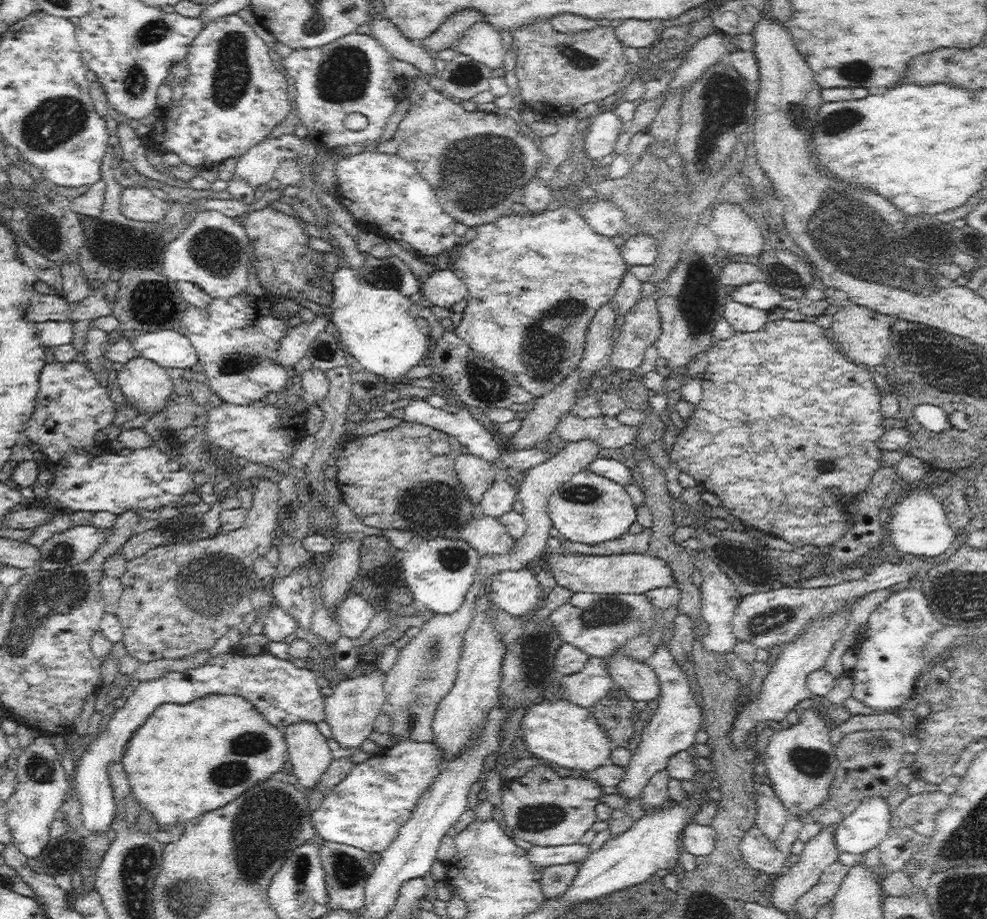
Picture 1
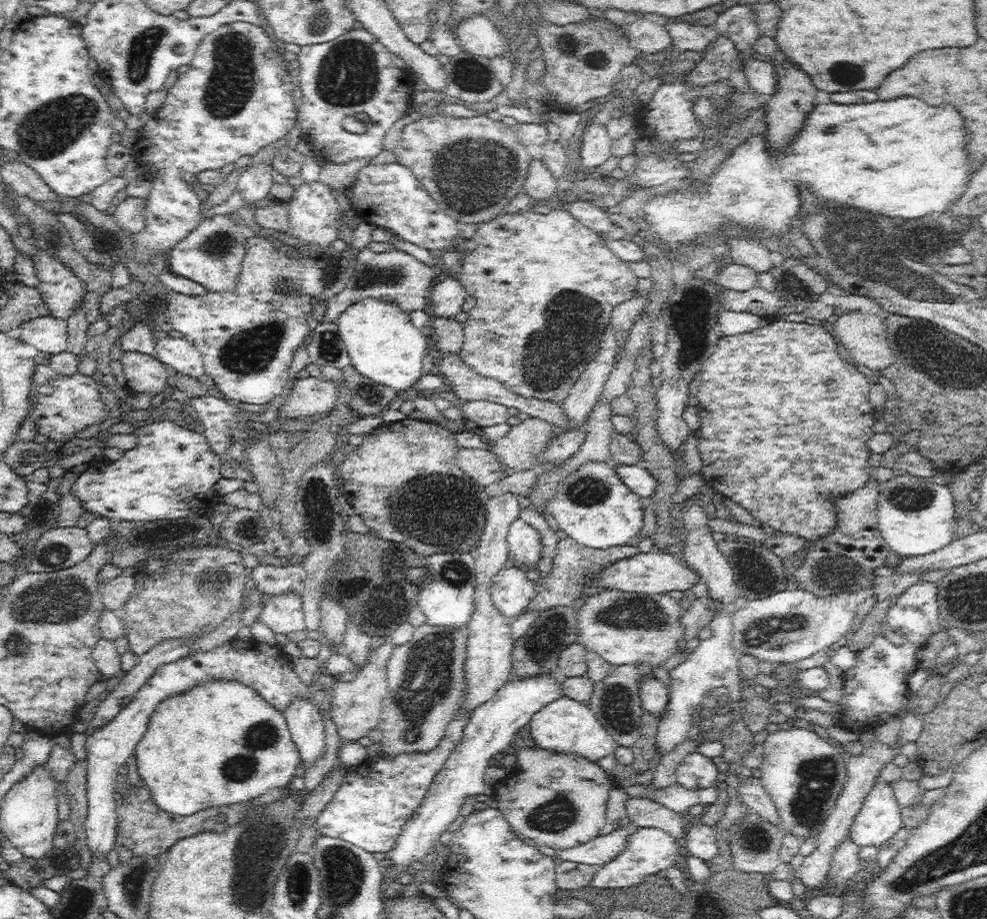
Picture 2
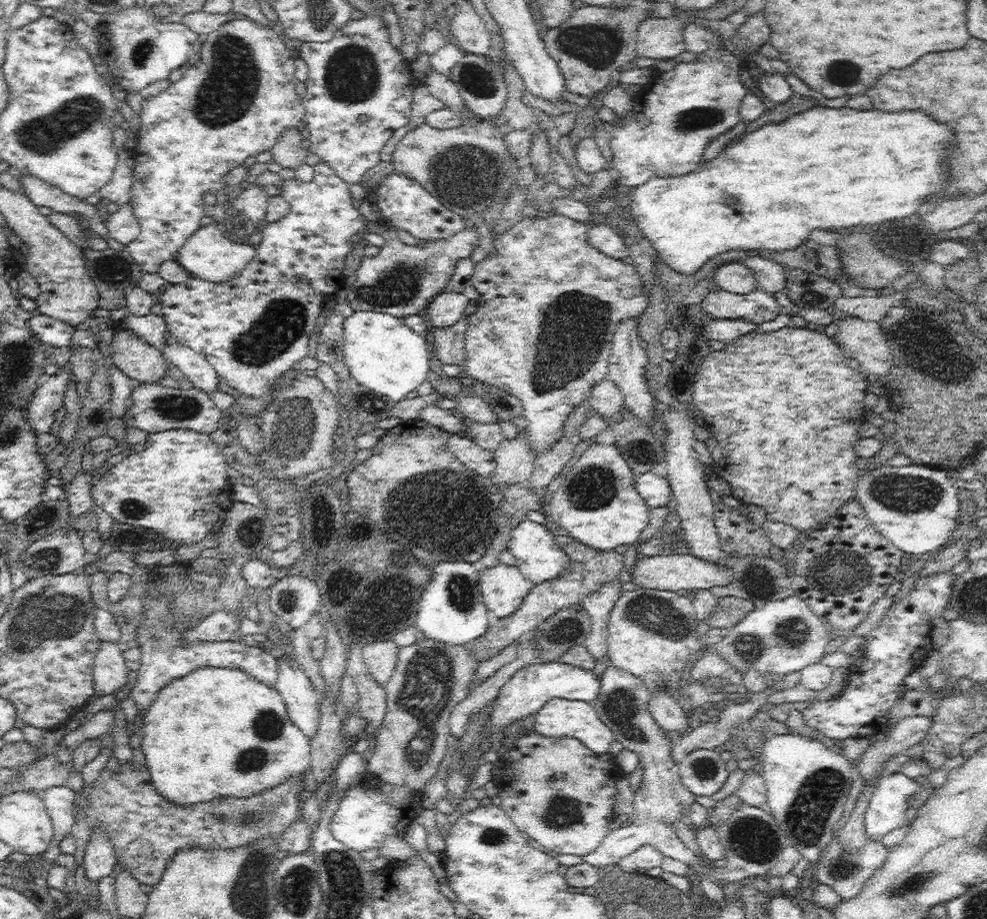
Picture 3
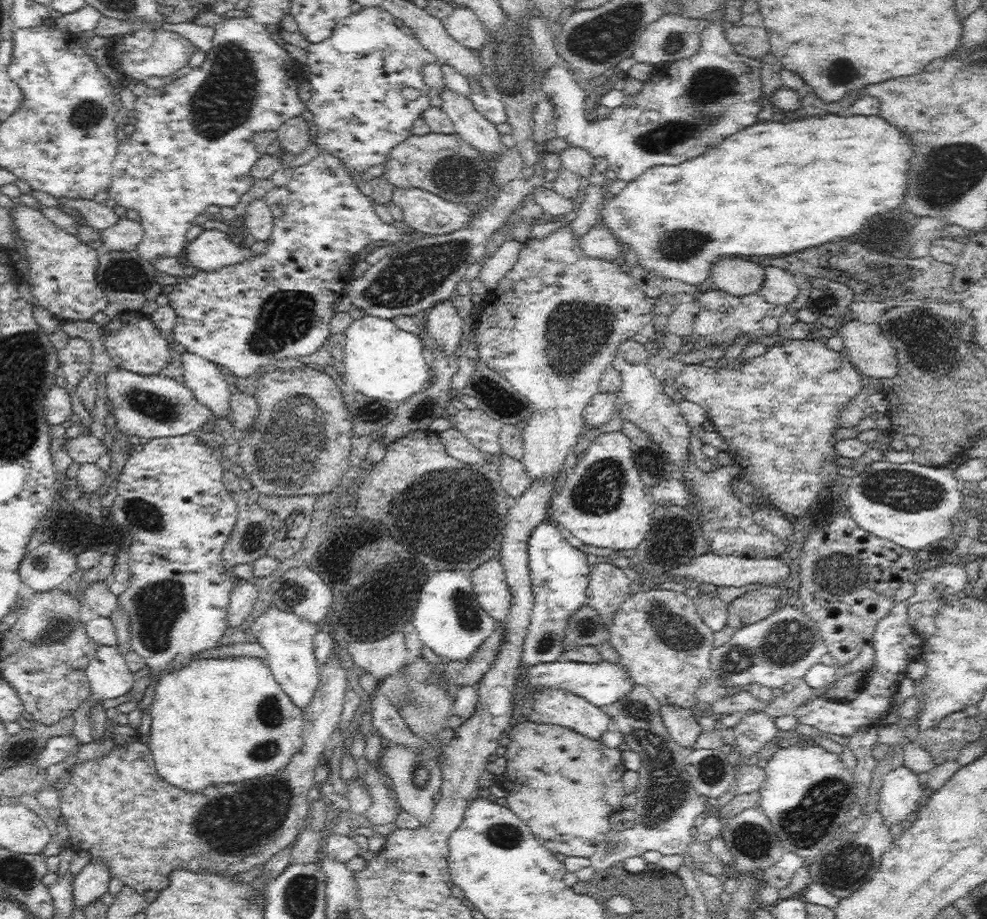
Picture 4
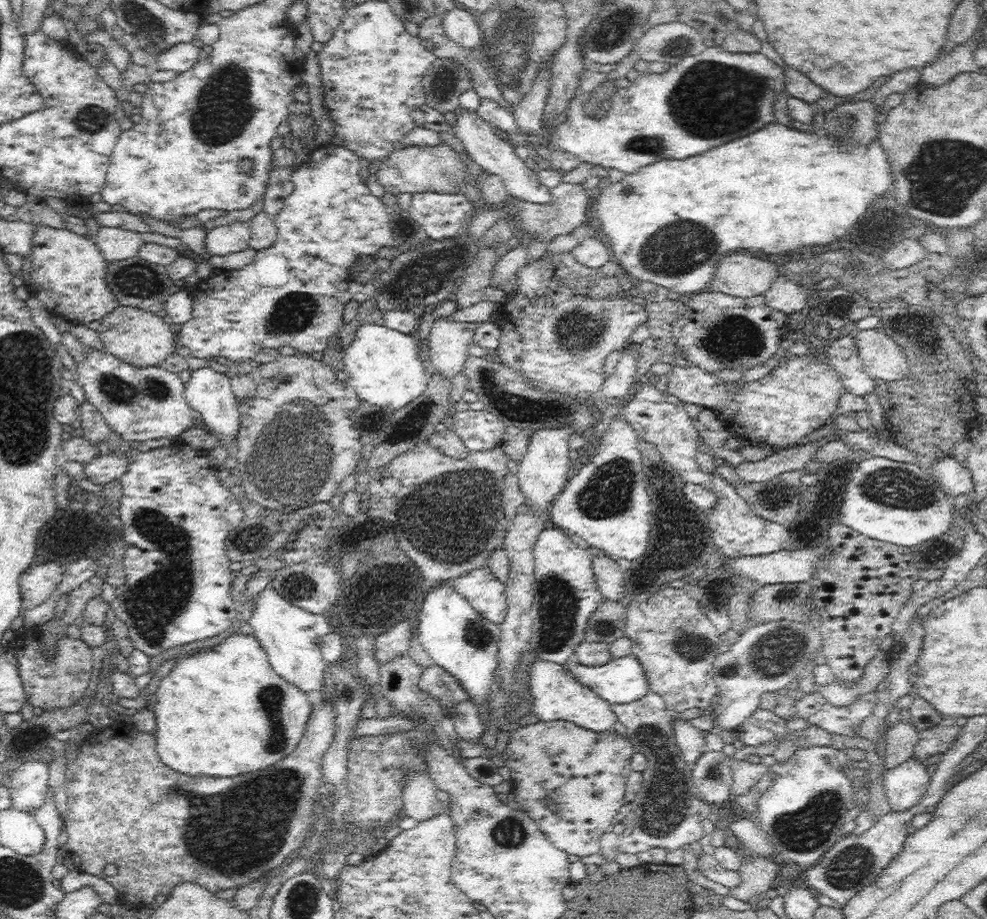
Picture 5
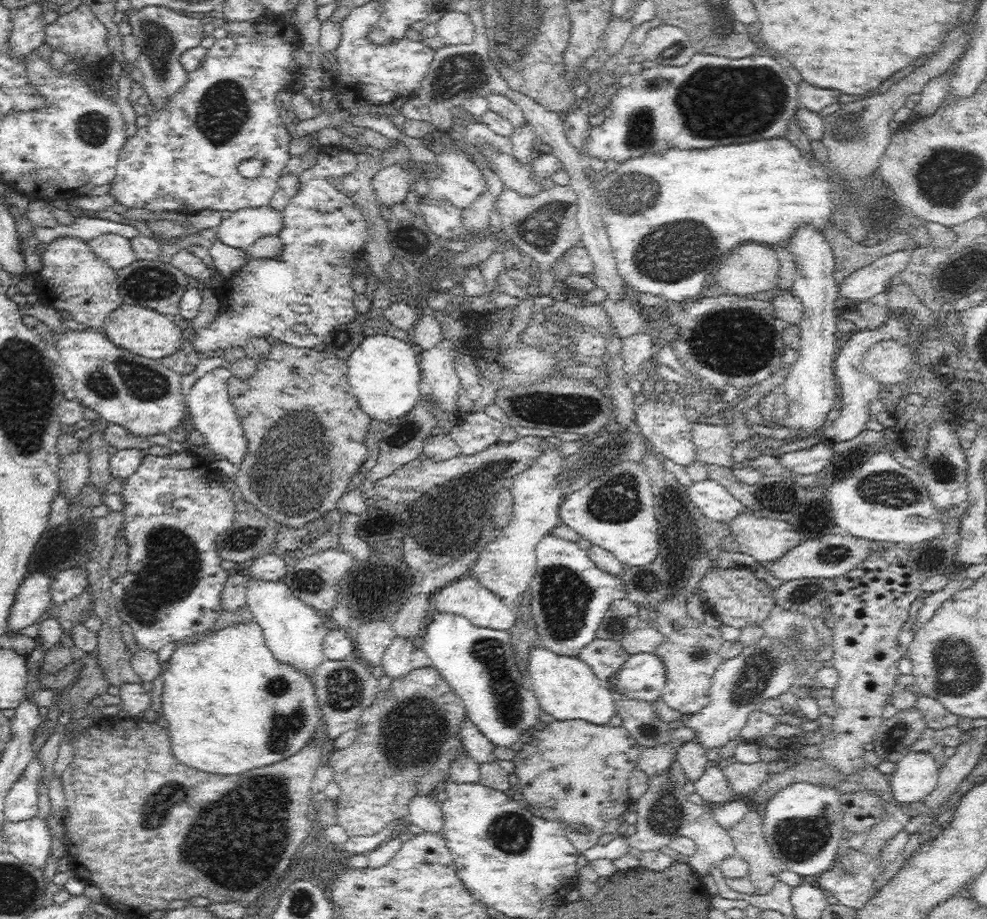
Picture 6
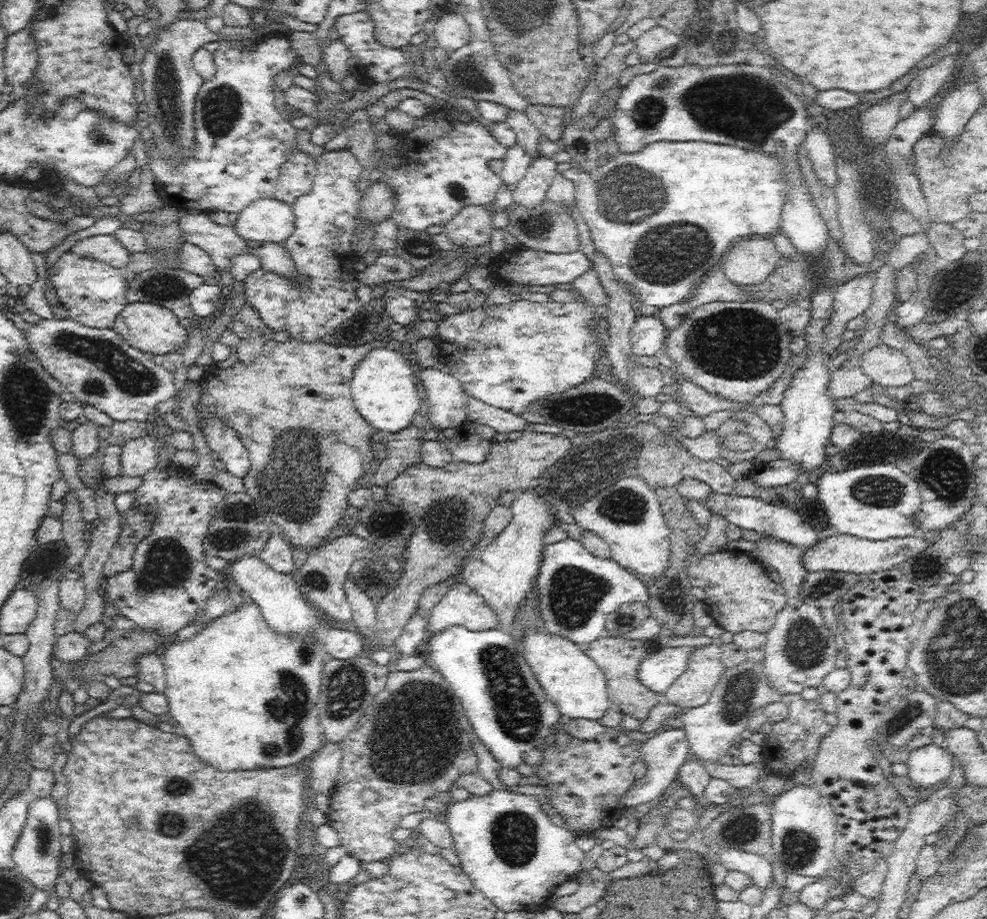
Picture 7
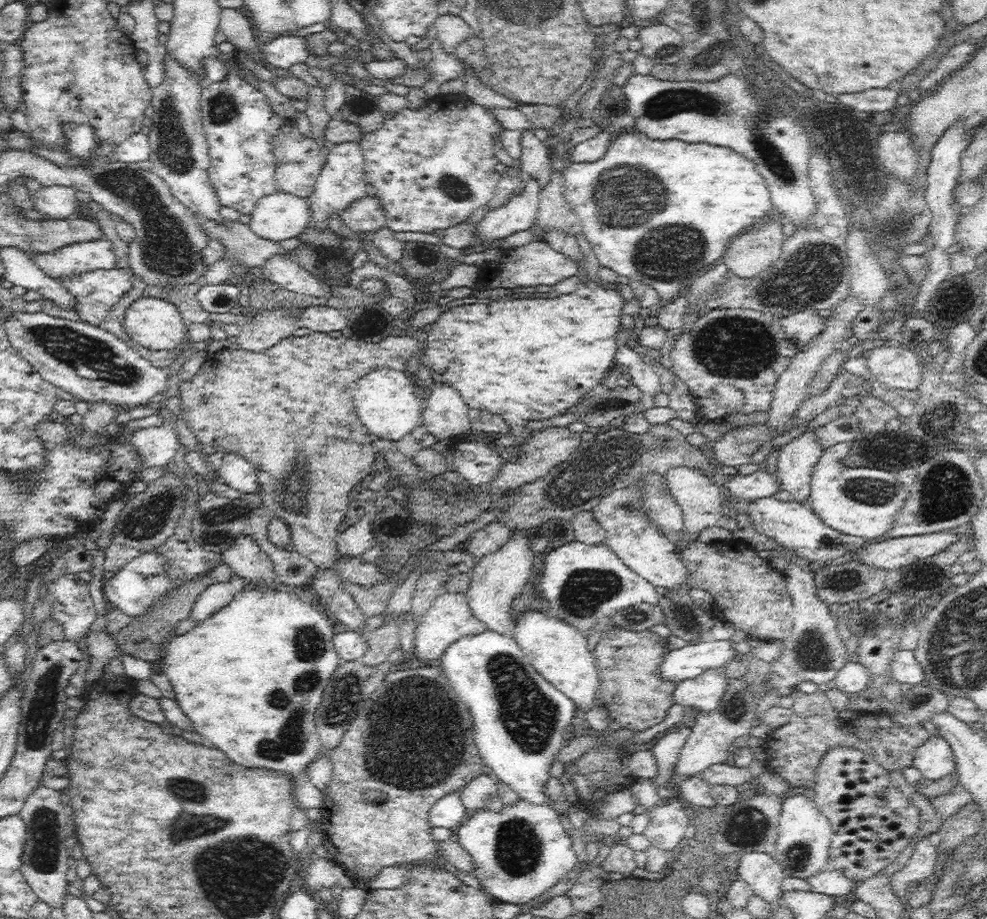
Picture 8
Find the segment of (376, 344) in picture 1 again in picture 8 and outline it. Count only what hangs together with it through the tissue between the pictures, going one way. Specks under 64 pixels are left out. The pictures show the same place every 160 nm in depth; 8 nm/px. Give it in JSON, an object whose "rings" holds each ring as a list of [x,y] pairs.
{"rings":[[[376,368],[358,379],[353,389],[353,404],[368,432],[380,438],[398,440],[423,424],[424,398],[416,391],[413,381],[409,373],[392,368]]]}

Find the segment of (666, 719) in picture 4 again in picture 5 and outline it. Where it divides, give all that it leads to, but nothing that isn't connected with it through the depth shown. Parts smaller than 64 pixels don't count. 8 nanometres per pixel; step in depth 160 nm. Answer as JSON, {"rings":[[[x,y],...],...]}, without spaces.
{"rings":[[[675,714],[672,716],[671,724],[674,729],[674,738],[677,743],[677,748],[684,757],[684,760],[692,766],[707,750],[704,732],[690,725],[688,720],[677,719],[677,716],[674,715]]]}

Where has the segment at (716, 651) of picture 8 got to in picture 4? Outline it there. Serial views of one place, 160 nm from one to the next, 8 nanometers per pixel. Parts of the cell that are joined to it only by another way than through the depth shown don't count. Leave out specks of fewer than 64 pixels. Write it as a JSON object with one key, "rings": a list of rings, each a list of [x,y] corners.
{"rings":[[[567,659],[564,662],[540,663],[529,668],[528,680],[533,690],[533,696],[536,691],[542,689],[564,689],[564,691],[585,698],[590,704],[601,708],[624,698],[626,694],[630,694],[632,686],[634,686],[628,671],[624,670],[620,663],[610,663],[603,660],[597,663],[585,663],[572,662]]]}

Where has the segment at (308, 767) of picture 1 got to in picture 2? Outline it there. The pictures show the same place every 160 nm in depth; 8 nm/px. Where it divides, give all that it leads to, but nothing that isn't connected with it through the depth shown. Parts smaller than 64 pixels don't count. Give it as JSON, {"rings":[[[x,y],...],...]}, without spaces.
{"rings":[[[294,699],[283,712],[288,730],[305,769],[322,758],[326,750],[325,724],[320,706],[310,699]]]}

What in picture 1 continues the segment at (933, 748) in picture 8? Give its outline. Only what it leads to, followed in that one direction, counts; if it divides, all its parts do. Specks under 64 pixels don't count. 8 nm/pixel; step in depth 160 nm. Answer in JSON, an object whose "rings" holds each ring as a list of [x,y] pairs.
{"rings":[[[880,796],[864,798],[860,806],[836,824],[834,843],[840,852],[865,854],[878,846],[890,832],[890,809]]]}

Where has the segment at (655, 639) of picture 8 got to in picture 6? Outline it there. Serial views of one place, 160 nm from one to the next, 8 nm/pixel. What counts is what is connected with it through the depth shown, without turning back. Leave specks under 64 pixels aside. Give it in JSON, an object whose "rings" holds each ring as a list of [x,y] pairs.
{"rings":[[[598,637],[584,646],[577,655],[580,660],[590,666],[606,686],[630,656],[631,654],[626,652],[620,641],[604,640]]]}

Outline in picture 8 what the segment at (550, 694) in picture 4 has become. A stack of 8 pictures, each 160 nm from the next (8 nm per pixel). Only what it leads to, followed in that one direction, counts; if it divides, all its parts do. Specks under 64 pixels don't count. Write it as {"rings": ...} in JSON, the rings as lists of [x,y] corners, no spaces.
{"rings":[[[534,610],[520,615],[514,621],[510,633],[534,668],[550,684],[574,701],[576,708],[594,708],[595,697],[599,695],[599,674],[595,659],[586,647],[586,633],[578,631],[566,621]]]}

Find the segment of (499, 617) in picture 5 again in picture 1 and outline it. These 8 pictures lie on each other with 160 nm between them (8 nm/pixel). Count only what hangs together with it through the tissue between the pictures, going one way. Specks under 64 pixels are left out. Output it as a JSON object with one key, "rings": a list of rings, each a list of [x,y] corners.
{"rings":[[[530,569],[499,572],[488,588],[492,603],[518,618],[539,610],[543,599],[539,580]]]}

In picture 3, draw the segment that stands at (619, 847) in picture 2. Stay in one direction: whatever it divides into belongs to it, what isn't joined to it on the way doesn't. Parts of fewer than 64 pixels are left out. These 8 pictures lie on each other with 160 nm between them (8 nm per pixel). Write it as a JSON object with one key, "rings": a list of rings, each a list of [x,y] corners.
{"rings":[[[610,664],[600,677],[600,692],[598,692],[596,700],[591,702],[594,710],[598,713],[598,717],[602,719],[602,722],[606,726],[610,727],[615,740],[621,743],[624,749],[633,751],[639,756],[639,764],[641,764],[643,776],[639,790],[634,792],[634,815],[631,817],[629,823],[623,824],[619,829],[610,830],[594,852],[582,856],[583,862],[598,868],[606,866],[606,864],[616,864],[620,858],[628,856],[631,852],[638,850],[640,846],[644,846],[644,844],[651,844],[664,856],[682,860],[686,864],[694,864],[696,860],[699,860],[698,856],[694,852],[692,854],[690,848],[680,840],[680,837],[676,835],[676,829],[674,829],[674,822],[681,820],[682,812],[690,812],[691,805],[696,803],[696,795],[682,784],[682,779],[679,775],[679,765],[676,764],[676,761],[672,759],[671,755],[672,742],[660,731],[658,723],[656,723],[650,711],[648,711],[647,704],[648,700],[650,700],[650,694],[651,692],[648,690],[648,687],[644,686],[644,683],[640,679]]]}

